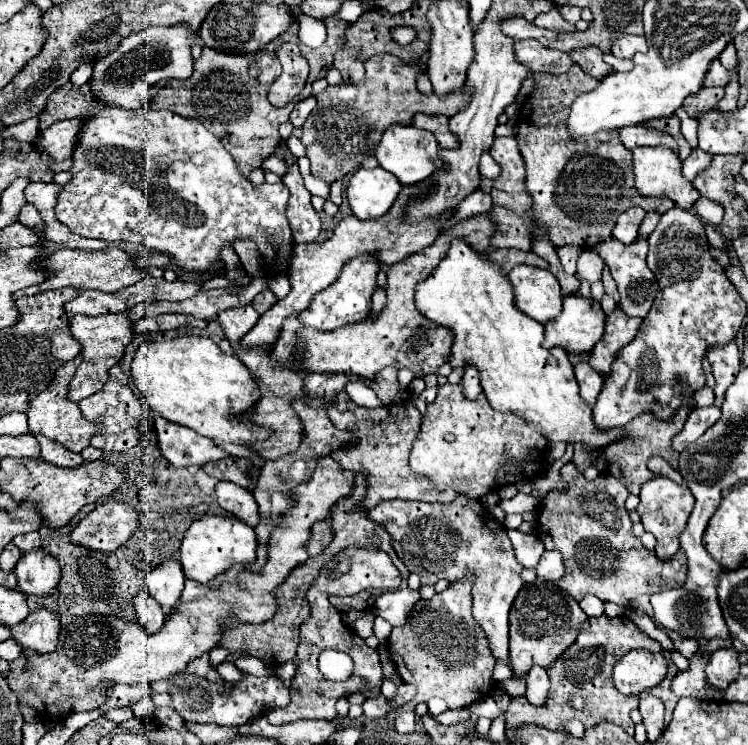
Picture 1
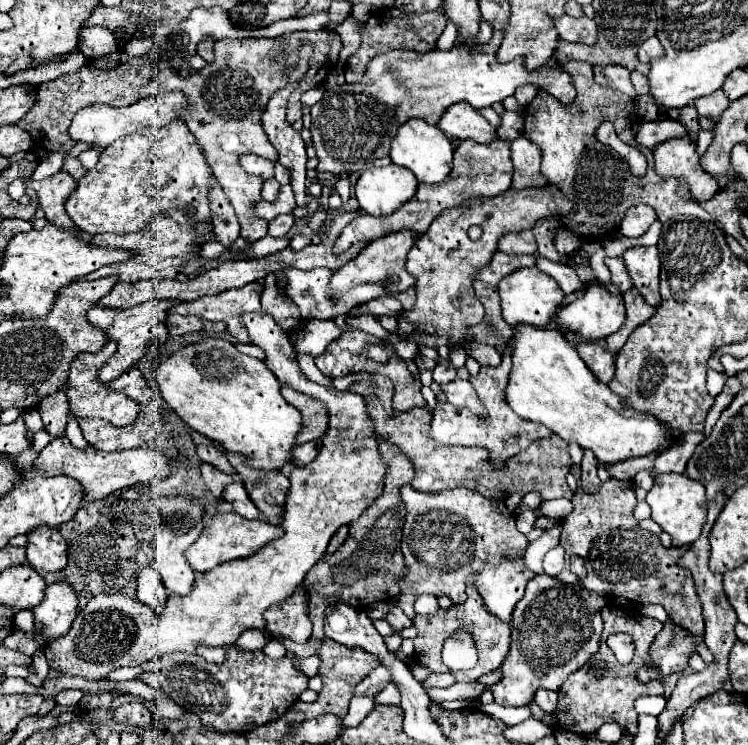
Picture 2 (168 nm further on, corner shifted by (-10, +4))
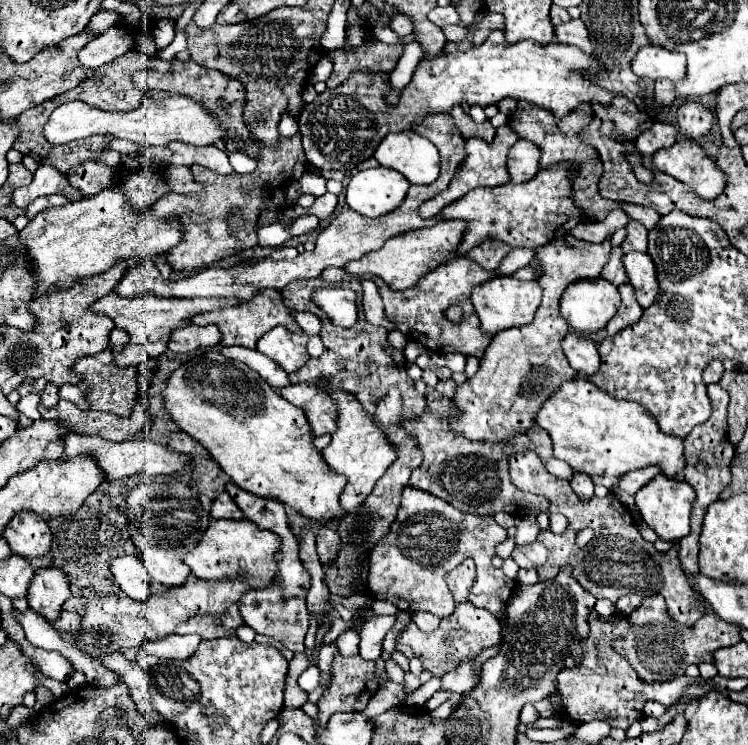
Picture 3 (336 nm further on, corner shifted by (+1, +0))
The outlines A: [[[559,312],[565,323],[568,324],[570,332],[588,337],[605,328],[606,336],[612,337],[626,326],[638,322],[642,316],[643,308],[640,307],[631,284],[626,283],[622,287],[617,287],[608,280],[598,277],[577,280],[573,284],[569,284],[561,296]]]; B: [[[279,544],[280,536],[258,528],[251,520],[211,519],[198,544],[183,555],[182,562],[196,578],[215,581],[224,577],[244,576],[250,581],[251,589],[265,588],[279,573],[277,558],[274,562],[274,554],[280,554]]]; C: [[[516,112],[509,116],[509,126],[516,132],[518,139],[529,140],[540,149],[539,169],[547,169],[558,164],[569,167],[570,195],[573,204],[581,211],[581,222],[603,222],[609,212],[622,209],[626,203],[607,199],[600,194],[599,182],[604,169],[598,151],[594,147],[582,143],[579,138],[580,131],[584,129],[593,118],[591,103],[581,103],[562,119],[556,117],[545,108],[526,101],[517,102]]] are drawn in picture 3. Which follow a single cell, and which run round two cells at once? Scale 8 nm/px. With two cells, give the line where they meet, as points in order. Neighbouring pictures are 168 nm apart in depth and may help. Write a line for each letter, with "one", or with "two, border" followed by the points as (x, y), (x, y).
A: two, border (617, 287), (620, 302), (617, 310), (607, 322), (605, 329)
B: one
C: one

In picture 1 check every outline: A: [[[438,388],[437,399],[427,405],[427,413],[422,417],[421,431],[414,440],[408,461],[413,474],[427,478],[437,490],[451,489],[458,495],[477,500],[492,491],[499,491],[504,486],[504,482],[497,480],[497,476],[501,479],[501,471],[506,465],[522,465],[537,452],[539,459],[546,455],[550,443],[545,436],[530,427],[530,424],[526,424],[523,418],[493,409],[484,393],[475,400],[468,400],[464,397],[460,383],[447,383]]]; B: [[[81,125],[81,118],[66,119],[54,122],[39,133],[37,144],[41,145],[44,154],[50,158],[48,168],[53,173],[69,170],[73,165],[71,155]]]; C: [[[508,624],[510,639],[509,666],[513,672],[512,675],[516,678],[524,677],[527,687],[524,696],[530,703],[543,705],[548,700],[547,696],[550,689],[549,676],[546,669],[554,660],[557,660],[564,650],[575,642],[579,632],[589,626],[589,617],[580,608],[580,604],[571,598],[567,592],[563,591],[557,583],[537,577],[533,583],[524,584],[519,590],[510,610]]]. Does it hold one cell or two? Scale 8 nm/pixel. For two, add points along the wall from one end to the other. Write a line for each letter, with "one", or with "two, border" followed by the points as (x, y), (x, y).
A: one
B: one
C: two, border (546, 668), (534, 664), (524, 676)

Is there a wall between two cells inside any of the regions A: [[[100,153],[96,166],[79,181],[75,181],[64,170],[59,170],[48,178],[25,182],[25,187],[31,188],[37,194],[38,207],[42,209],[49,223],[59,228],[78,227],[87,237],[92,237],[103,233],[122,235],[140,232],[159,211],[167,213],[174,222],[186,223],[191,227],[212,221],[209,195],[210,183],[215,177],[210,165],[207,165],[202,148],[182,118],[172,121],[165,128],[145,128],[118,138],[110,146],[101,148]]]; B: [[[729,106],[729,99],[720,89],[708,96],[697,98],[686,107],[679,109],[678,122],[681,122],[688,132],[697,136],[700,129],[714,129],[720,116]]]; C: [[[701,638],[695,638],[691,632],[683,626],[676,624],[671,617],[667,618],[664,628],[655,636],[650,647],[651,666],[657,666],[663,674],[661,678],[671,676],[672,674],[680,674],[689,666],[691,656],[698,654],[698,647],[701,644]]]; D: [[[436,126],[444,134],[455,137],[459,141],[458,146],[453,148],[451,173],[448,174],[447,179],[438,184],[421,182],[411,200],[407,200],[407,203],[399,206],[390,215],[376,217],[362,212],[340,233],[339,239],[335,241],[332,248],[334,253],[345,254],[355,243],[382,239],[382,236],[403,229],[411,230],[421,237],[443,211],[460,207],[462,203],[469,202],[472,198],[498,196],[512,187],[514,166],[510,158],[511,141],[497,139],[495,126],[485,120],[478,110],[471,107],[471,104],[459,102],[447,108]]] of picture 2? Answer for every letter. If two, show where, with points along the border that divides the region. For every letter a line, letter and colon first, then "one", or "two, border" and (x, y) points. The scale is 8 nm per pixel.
A: two, border (77, 181), (74, 190), (63, 203), (64, 211), (74, 226)
B: two, border (694, 101), (697, 123), (700, 128)
C: one
D: two, border (496, 139), (488, 143), (481, 143), (474, 139), (465, 138), (459, 142)

